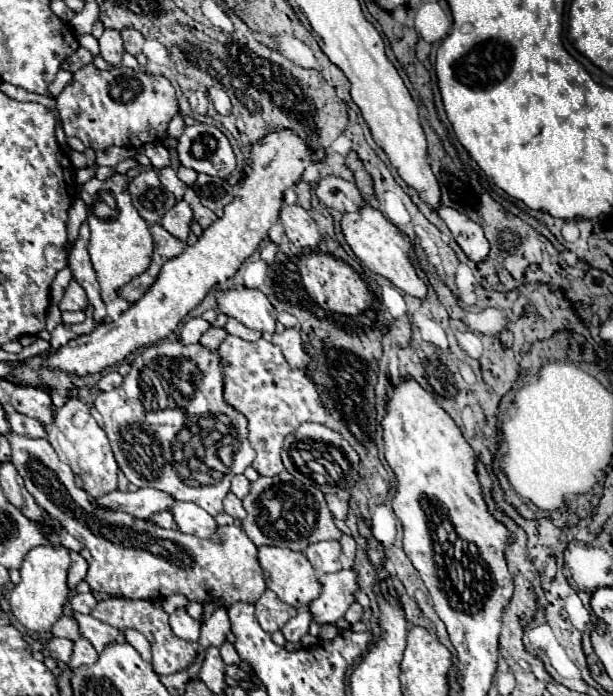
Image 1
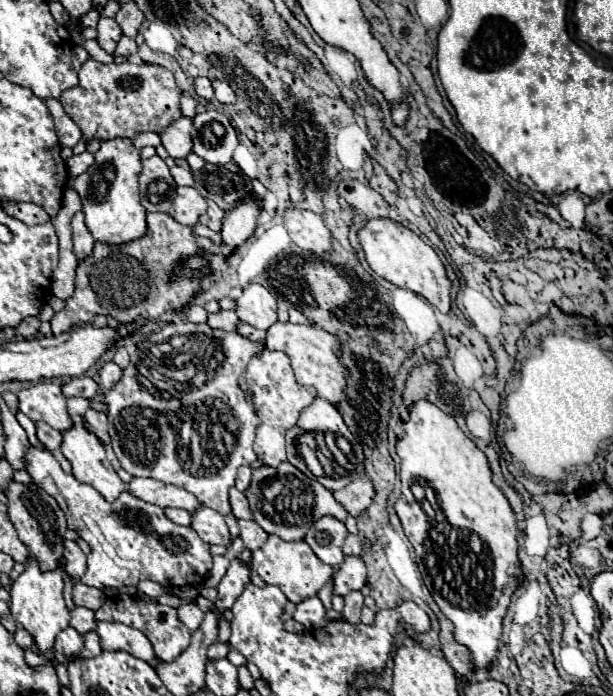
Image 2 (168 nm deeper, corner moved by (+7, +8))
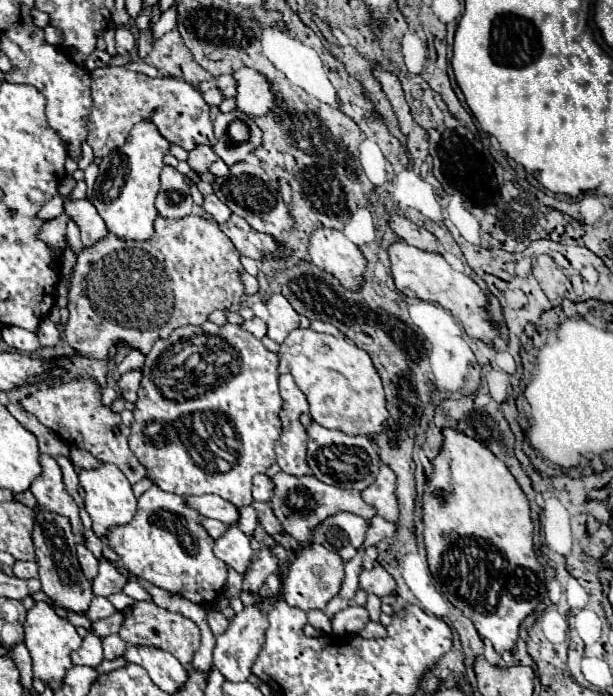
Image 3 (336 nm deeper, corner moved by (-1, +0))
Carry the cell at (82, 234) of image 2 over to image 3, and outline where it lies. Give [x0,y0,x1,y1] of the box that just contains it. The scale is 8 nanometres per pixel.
[64,198,108,246]

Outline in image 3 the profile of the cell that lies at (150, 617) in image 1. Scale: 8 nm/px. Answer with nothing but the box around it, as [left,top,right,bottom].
[118,600,200,666]

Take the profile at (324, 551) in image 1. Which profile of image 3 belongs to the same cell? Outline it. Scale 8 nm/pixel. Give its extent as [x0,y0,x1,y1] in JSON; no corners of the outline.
[316,512,366,562]

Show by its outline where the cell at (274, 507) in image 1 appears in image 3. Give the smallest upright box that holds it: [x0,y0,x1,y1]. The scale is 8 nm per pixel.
[272,472,376,542]

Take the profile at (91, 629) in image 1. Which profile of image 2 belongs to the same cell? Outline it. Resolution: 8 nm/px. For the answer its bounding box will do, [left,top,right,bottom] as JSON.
[96,622,156,666]

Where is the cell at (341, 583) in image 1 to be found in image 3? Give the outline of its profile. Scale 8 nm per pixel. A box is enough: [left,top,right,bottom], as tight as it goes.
[360,564,396,596]

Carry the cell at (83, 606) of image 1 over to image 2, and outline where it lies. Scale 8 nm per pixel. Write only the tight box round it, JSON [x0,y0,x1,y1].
[72,584,104,610]

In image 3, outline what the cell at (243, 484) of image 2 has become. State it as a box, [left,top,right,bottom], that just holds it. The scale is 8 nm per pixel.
[252,474,272,502]

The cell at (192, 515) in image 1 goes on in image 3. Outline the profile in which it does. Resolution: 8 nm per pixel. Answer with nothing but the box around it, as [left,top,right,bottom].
[214,526,254,574]

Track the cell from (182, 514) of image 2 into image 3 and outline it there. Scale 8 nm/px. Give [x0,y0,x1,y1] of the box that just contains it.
[202,518,226,538]

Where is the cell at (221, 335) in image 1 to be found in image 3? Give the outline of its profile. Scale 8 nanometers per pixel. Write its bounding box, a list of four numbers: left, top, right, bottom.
[242,318,266,340]

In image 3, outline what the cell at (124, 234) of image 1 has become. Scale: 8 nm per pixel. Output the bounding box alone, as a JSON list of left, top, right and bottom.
[92,120,170,240]

